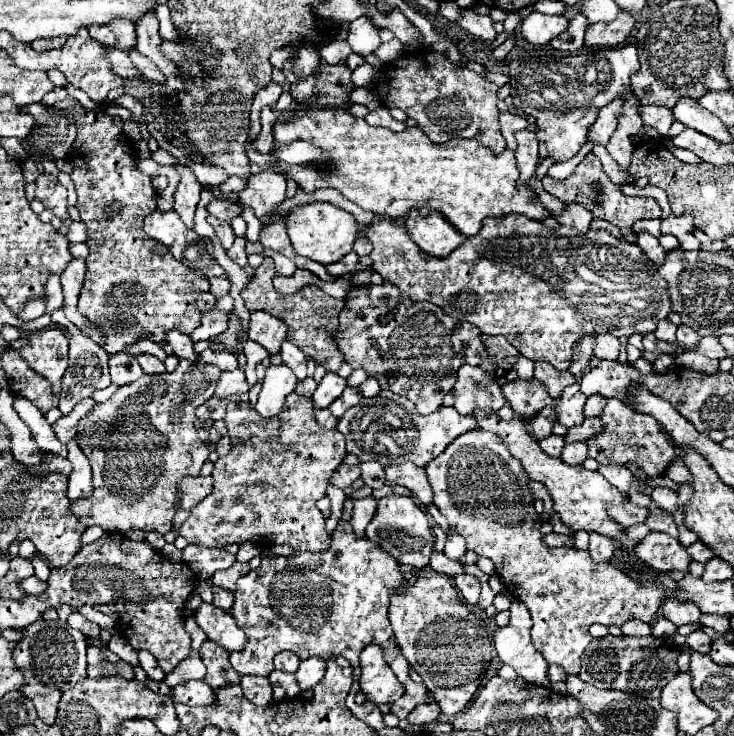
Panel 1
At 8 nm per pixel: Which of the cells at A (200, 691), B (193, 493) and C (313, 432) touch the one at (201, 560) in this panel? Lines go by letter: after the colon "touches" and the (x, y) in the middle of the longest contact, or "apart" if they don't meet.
A: apart
B: apart
C: touches (205, 546)

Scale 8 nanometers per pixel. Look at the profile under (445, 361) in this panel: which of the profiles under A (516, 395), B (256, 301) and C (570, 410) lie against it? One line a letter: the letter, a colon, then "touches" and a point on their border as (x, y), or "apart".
A: apart
B: touches (337, 332)
C: apart

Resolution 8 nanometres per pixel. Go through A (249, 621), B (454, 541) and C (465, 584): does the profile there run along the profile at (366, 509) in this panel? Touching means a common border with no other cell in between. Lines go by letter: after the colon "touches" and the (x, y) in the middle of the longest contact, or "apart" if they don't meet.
A: touches (353, 530)
B: apart
C: apart

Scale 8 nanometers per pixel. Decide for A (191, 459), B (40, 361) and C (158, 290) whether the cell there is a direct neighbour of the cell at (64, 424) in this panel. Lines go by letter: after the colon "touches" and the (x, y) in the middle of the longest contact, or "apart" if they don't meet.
A: touches (89, 413)
B: apart
C: apart

